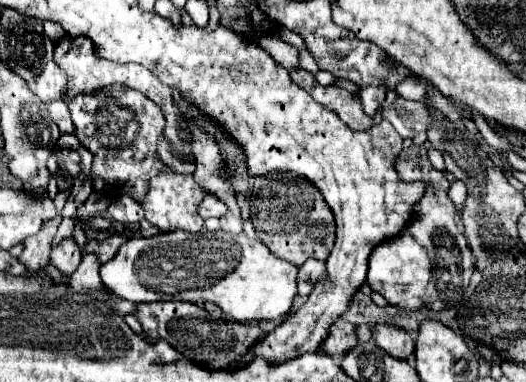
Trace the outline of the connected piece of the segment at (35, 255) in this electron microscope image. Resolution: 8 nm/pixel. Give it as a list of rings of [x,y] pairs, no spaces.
[[[47,221],[39,229],[39,233],[27,237],[23,241],[23,253],[19,255],[19,261],[27,267],[27,271],[39,271],[45,269],[49,263],[49,251],[51,243],[57,237],[57,221]]]

